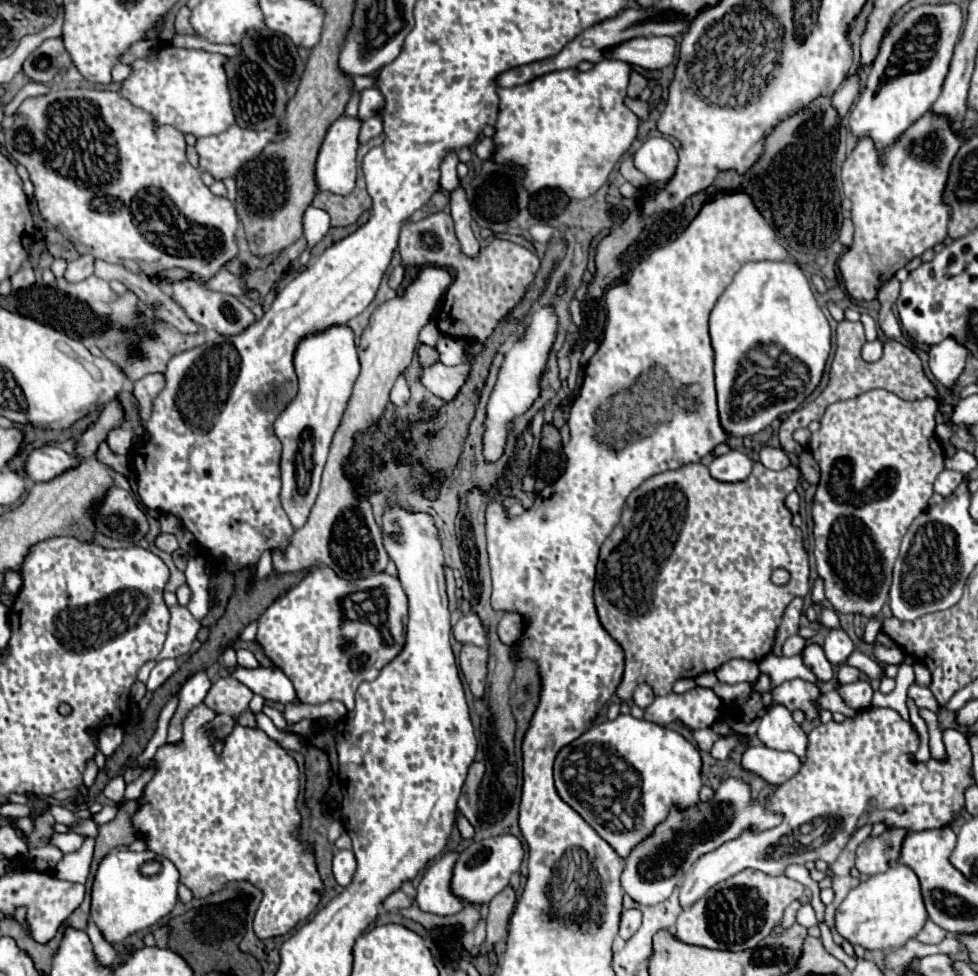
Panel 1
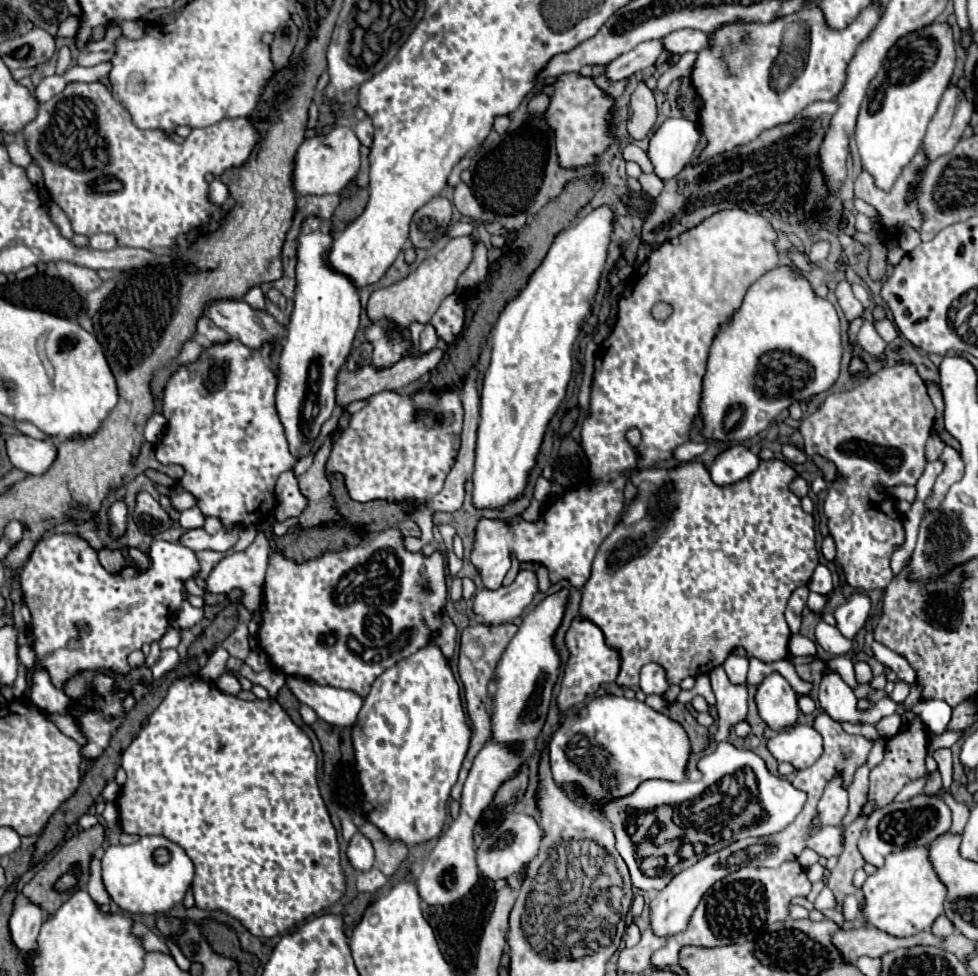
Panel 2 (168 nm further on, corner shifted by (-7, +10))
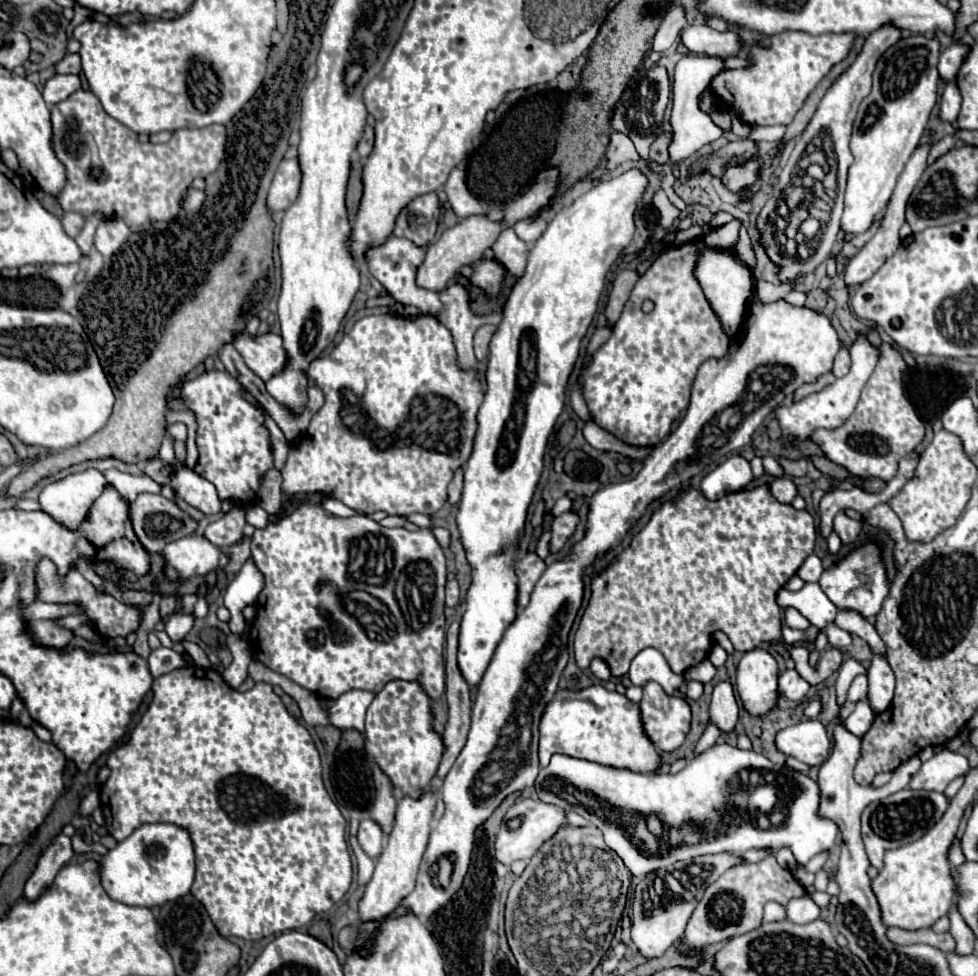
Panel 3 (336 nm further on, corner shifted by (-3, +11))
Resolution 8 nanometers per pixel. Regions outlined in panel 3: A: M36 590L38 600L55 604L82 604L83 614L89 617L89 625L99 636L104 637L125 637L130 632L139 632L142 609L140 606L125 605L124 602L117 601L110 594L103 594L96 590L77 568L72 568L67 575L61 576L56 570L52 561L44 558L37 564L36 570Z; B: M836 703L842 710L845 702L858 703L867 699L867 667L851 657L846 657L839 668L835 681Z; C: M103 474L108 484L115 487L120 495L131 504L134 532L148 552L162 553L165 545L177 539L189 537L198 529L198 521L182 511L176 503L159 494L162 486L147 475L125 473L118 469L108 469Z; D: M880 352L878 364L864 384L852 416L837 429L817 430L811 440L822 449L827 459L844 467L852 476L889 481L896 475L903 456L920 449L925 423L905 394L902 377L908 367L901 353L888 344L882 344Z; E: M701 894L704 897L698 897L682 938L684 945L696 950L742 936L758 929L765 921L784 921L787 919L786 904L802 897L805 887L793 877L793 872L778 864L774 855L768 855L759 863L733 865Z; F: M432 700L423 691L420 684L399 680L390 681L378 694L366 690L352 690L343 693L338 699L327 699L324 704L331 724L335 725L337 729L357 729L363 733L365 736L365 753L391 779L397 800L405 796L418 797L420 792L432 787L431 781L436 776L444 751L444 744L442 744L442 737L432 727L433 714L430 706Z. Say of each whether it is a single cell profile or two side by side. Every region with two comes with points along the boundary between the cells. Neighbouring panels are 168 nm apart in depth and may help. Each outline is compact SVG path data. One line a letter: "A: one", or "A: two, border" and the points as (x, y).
A: one
B: two, border (866, 674), (858, 674), (850, 682), (847, 698)
C: two, border (158, 494), (148, 491), (141, 492), (131, 503)
D: one
E: two, border (785, 906), (776, 901), (769, 901), (762, 910), (763, 921)
F: two, border (377, 694), (366, 709), (362, 732)

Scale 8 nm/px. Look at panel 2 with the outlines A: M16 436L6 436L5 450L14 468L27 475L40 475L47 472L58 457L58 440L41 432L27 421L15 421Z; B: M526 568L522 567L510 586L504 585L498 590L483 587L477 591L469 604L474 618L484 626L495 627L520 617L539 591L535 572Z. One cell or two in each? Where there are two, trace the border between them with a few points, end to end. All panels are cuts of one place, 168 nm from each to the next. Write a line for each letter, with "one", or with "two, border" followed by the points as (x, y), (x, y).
A: two, border (17, 433), (21, 432), (35, 439), (44, 439), (46, 435)
B: one

